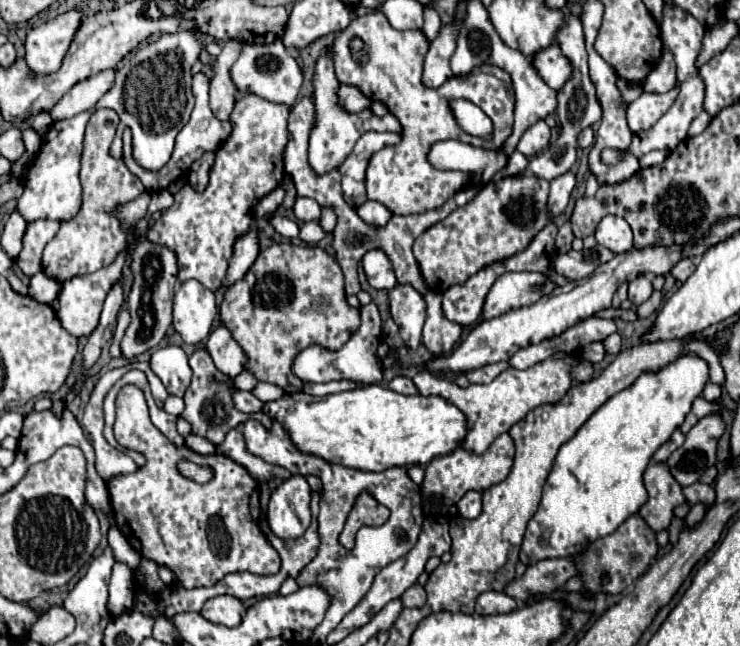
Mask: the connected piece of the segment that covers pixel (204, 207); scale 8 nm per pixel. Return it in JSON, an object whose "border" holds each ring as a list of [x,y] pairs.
{"border":[[[248,95],[244,99],[238,99],[234,113],[230,115],[234,129],[232,129],[230,137],[216,151],[216,163],[210,171],[210,185],[206,187],[206,191],[198,193],[188,183],[182,185],[182,189],[174,195],[174,199],[176,199],[174,205],[170,209],[166,209],[162,213],[162,217],[154,223],[154,227],[150,231],[150,241],[158,243],[162,247],[170,247],[170,251],[174,251],[174,255],[178,259],[178,281],[180,283],[184,283],[188,279],[196,279],[210,291],[216,291],[222,285],[222,279],[224,279],[226,267],[228,267],[228,259],[232,255],[232,245],[234,245],[236,237],[240,233],[248,231],[248,227],[252,225],[250,215],[252,215],[258,199],[262,199],[264,195],[274,191],[284,179],[282,153],[284,153],[284,147],[288,141],[288,131],[286,131],[288,113],[290,113],[290,107],[270,103],[258,95]]]}

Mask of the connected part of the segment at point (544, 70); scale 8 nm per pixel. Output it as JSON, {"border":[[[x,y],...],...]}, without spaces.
{"border":[[[558,45],[540,51],[532,63],[538,69],[538,75],[556,91],[562,89],[562,83],[570,79],[570,71],[574,71],[570,67],[570,59],[566,59],[566,55],[558,51]]]}

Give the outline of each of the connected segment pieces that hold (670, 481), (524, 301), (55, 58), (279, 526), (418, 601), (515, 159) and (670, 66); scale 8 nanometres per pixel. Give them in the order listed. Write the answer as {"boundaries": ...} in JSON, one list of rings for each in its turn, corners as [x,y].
{"boundaries":[[[[650,463],[644,473],[644,483],[648,489],[648,501],[642,505],[638,515],[644,517],[654,531],[668,529],[674,509],[686,501],[682,485],[670,475],[666,463]]],[[[506,273],[490,289],[482,317],[492,319],[510,309],[528,307],[542,295],[548,295],[556,283],[544,273]]],[[[74,7],[38,27],[34,27],[24,45],[26,45],[26,63],[38,75],[48,75],[60,69],[62,59],[74,41],[82,19],[86,19],[88,11]]],[[[292,475],[270,497],[268,525],[280,539],[296,539],[310,527],[310,485],[302,475]]],[[[416,583],[410,589],[406,589],[400,599],[402,599],[404,607],[422,607],[426,603],[426,589]]],[[[514,151],[514,153],[508,157],[508,163],[506,163],[506,167],[502,169],[502,175],[504,175],[504,177],[520,175],[522,171],[526,171],[526,167],[528,167],[528,157],[522,155],[520,151]]],[[[662,51],[662,57],[654,65],[654,69],[644,79],[644,91],[648,93],[668,93],[676,85],[676,67],[674,67],[674,55],[670,51]]]]}

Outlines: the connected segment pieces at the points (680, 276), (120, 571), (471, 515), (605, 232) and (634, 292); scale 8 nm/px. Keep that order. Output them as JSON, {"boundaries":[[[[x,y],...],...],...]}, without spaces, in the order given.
{"boundaries":[[[[682,259],[672,271],[670,271],[670,275],[672,277],[676,277],[678,281],[686,281],[692,273],[694,273],[694,267],[696,267],[696,263],[694,263],[694,259]]],[[[116,563],[110,579],[110,597],[108,597],[110,615],[118,617],[126,609],[130,609],[134,605],[134,595],[136,595],[136,587],[132,583],[130,569],[122,563]]],[[[468,491],[460,501],[458,501],[458,513],[464,519],[476,519],[482,513],[482,493],[478,491]]],[[[606,215],[598,223],[596,241],[614,253],[624,253],[634,247],[630,225],[622,217],[616,217],[616,215]]],[[[636,277],[632,283],[630,283],[630,289],[628,289],[628,299],[634,303],[634,305],[640,305],[644,303],[646,299],[650,299],[652,295],[652,281],[650,277]]]]}

